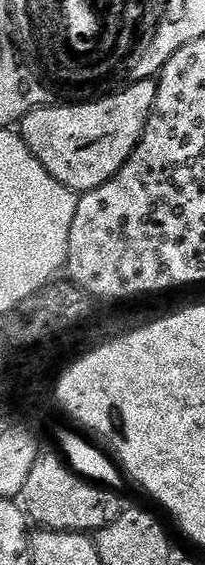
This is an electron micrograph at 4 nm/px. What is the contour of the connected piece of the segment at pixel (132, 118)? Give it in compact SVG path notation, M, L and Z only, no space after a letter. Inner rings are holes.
M157 80L137 82L135 85L127 85L126 88L102 95L99 101L86 101L83 105L54 105L33 109L20 122L20 136L26 142L26 146L40 159L44 171L52 175L64 187L74 190L81 195L108 183L120 167L132 155L136 143L140 143L144 127L148 123L148 115L156 103Z

